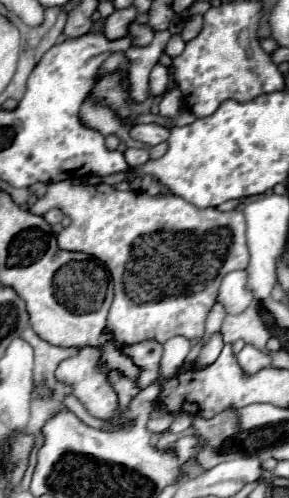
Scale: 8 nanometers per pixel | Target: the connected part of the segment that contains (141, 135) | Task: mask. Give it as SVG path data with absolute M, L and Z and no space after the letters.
M135 125L131 129L131 137L137 139L137 141L143 141L147 145L159 145L159 143L165 143L169 139L169 129L167 127L161 127L161 125Z

